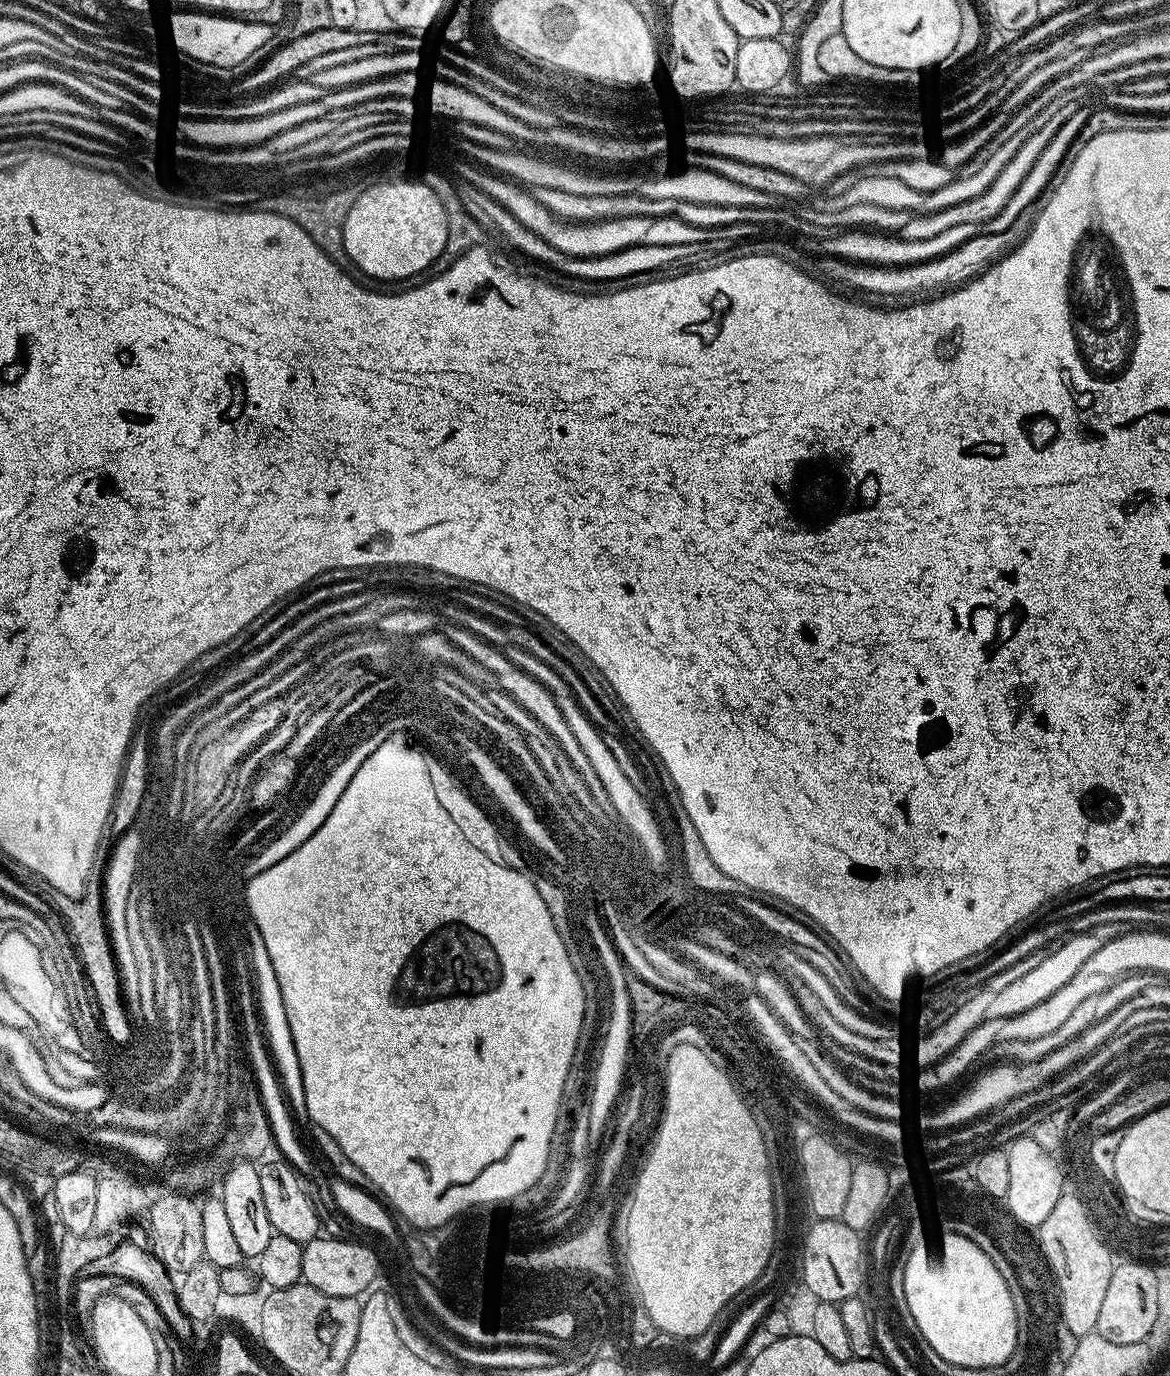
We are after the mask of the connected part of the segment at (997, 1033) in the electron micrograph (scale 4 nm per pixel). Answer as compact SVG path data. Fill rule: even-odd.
M1078 970L1062 990L1054 990L1046 1002L1038 1002L1030 1010L1022 1010L1022 1014L1014 1014L1006 1018L984 1018L981 1024L976 1024L972 1029L961 1035L960 1041L945 1057L936 1064L928 1064L916 1080L917 1088L922 1092L936 1092L947 1084L952 1084L976 1059L980 1056L980 1044L985 1044L985 1049L992 1049L998 1042L1026 1042L1030 1038L1039 1038L1042 1035L1050 1034L1061 1022L1066 1022L1070 1014L1090 994L1098 994L1102 987L1102 978L1099 974L1090 974L1086 970Z

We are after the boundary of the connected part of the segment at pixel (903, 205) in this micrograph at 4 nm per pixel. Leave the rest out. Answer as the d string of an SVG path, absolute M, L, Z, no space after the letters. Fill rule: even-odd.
M1027 131L1018 132L1012 135L1003 146L1001 144L996 147L996 150L992 155L992 158L990 158L989 162L986 164L986 167L981 169L975 176L955 179L946 187L927 193L927 195L923 192L916 191L916 189L910 188L910 186L900 182L900 180L896 180L896 178L864 178L863 180L860 180L858 184L847 189L843 195L839 195L829 201L829 209L846 209L848 206L854 204L874 204L876 206L886 206L887 209L902 209L903 211L900 213L900 224L901 226L906 226L907 222L910 222L910 218L913 215L912 212L921 211L923 209L921 207L925 204L926 200L928 200L928 206L926 206L927 211L936 212L939 209L948 208L951 205L956 205L958 202L968 201L970 198L982 194L982 191L986 190L991 182L994 182L994 179L1002 172L1002 168L1010 162L1010 159L1018 154L1028 136L1029 133Z

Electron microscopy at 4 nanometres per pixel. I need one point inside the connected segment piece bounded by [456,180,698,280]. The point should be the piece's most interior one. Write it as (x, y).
(636, 258)

